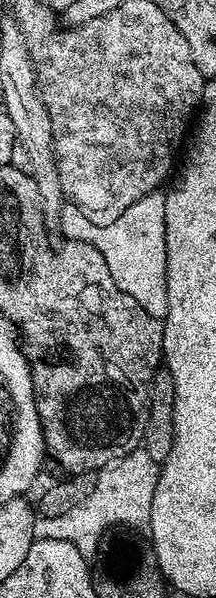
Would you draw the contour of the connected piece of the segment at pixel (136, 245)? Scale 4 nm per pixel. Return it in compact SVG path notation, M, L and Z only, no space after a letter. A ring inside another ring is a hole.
M164 192L143 195L139 203L131 203L131 207L127 207L127 211L123 211L123 215L119 215L119 219L115 219L115 223L110 225L91 223L91 219L87 219L87 215L79 211L79 207L68 203L62 204L59 220L61 220L62 238L70 241L87 241L99 251L99 255L103 255L103 259L107 259L107 271L111 271L111 279L115 279L119 291L131 295L131 299L135 299L135 303L139 303L139 307L143 307L147 315L165 318L167 315L167 243L165 242Z

